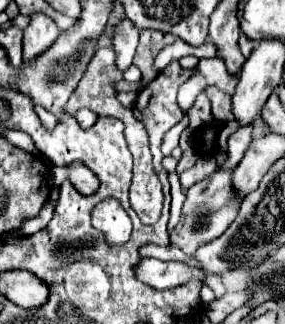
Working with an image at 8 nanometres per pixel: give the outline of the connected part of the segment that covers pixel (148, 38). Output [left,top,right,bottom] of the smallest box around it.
[133,29,174,87]

